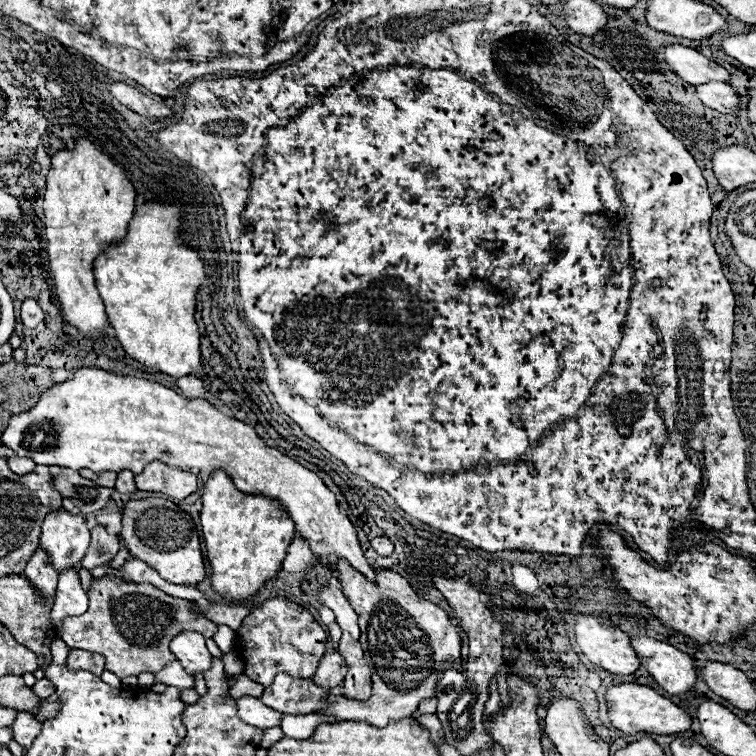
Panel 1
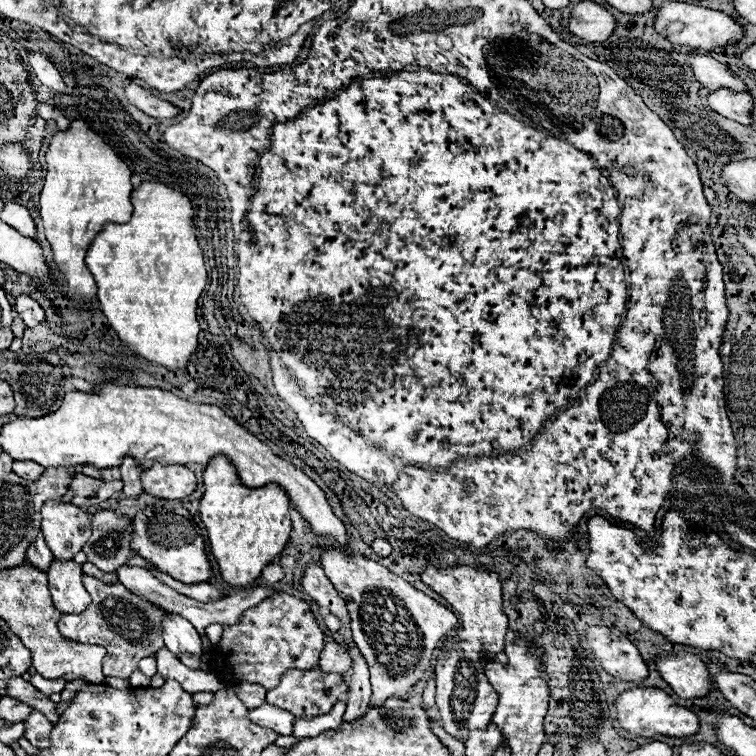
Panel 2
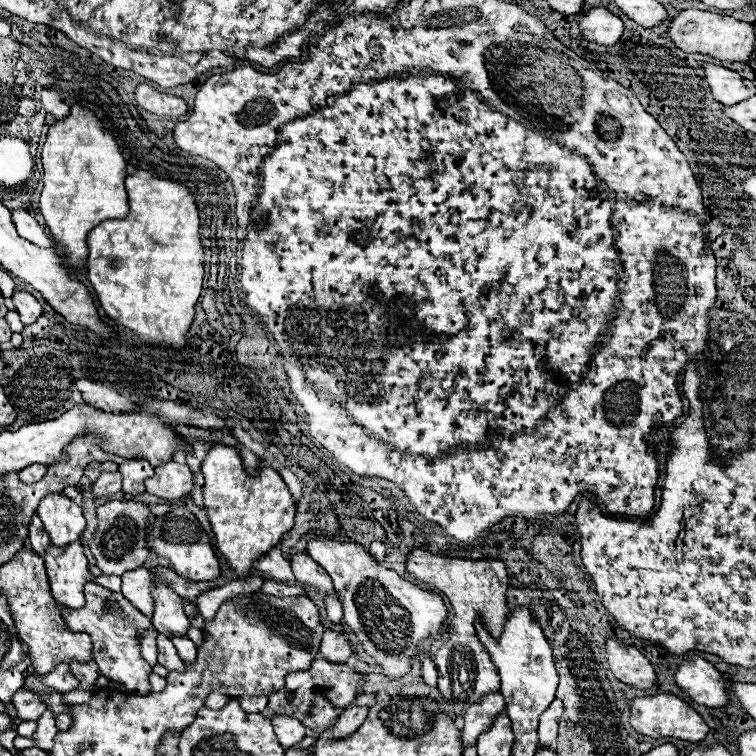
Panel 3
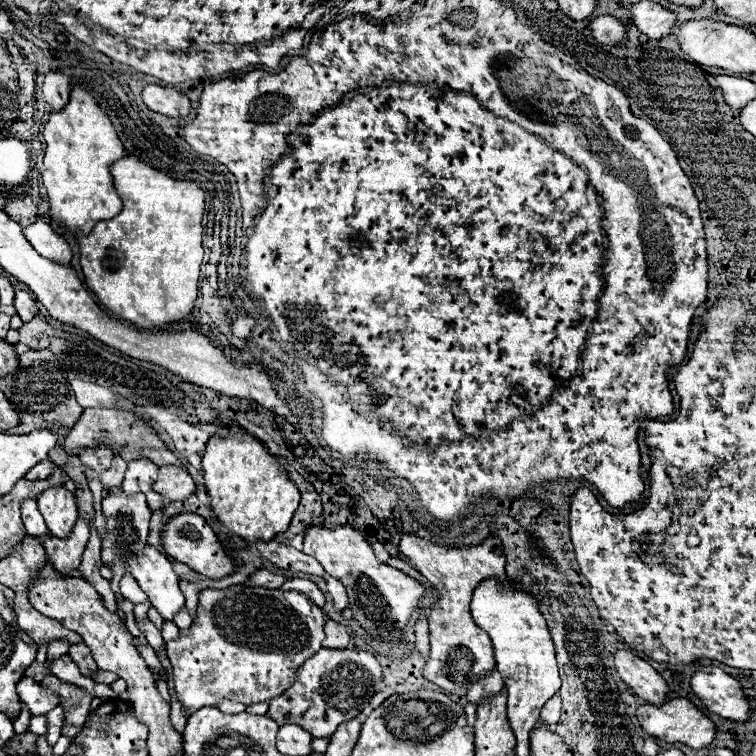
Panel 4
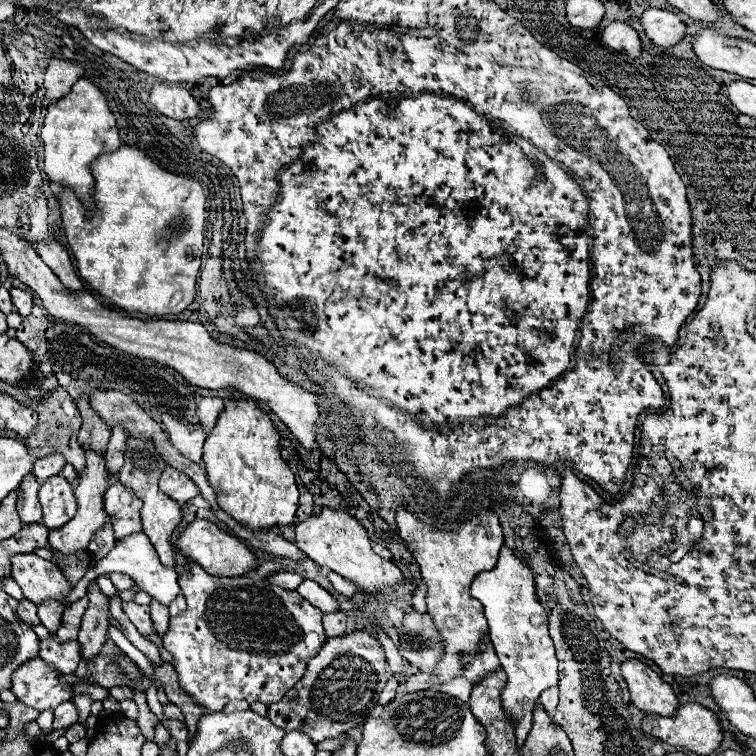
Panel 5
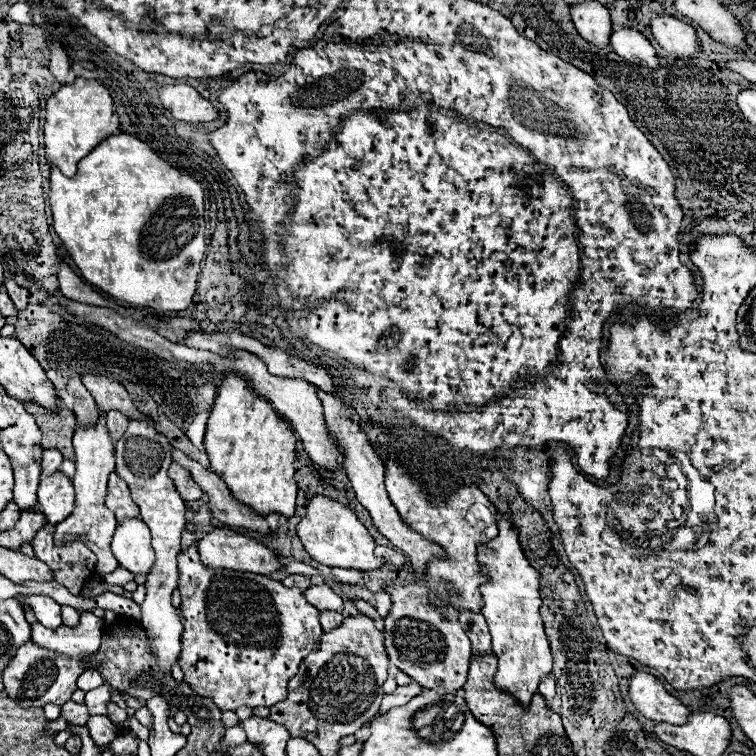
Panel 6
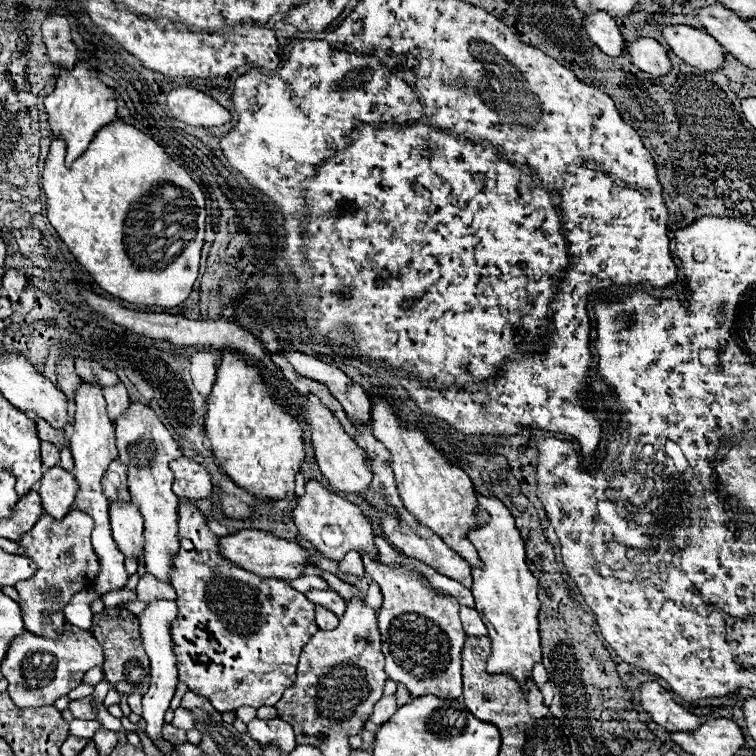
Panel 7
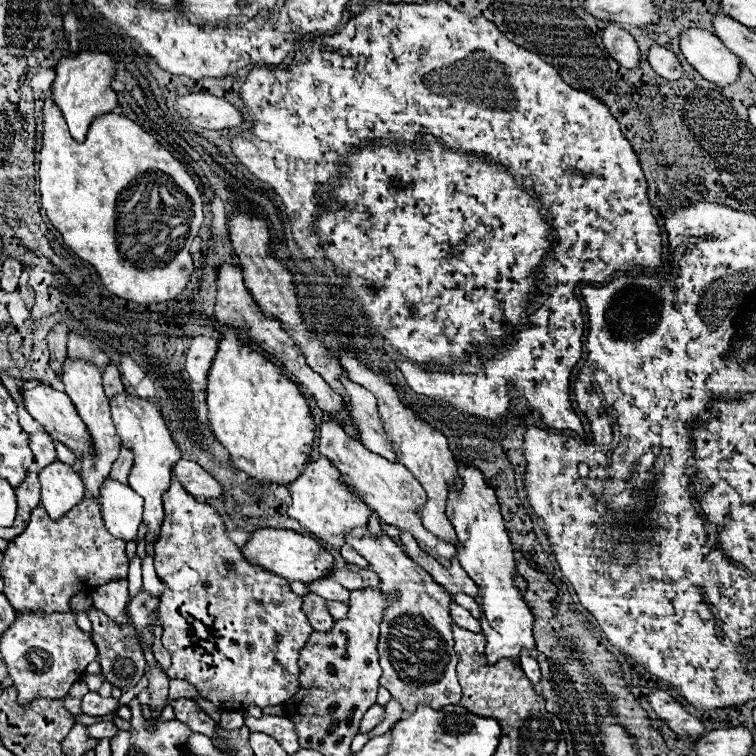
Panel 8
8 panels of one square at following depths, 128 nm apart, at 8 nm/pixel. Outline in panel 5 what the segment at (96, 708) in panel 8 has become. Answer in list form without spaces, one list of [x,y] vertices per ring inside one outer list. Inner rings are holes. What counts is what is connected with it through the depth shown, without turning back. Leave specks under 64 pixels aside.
[[[64,702],[54,710],[54,730],[62,730],[78,722],[78,710],[72,702]]]

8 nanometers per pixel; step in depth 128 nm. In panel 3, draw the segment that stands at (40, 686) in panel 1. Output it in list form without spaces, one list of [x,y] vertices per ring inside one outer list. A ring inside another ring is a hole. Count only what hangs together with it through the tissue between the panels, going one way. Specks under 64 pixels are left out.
[[[58,666],[52,670],[52,674],[46,674],[40,678],[40,682],[56,692],[70,692],[76,688],[76,678],[70,674],[70,666]]]

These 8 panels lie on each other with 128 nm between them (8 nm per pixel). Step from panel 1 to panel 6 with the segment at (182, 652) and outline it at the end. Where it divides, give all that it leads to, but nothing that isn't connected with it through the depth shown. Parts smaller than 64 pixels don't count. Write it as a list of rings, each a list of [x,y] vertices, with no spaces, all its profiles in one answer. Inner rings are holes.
[[[128,518],[128,522],[118,524],[112,538],[112,552],[118,564],[132,574],[148,576],[156,560],[150,546],[150,530],[140,518]],[[61,606],[61,615],[63,625],[76,627],[79,624],[80,613],[70,606]]]

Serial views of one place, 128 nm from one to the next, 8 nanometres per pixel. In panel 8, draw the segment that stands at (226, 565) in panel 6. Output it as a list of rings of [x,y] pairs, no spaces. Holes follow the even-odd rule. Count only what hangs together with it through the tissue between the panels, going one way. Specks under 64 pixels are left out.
[[[260,528],[260,530],[252,532],[250,540],[240,550],[250,564],[256,564],[256,566],[264,568],[266,572],[278,574],[290,582],[300,580],[304,584],[314,582],[316,578],[324,578],[332,570],[332,562],[334,562],[332,554],[326,552],[326,548],[320,542],[316,542],[310,536],[300,536],[294,530]]]

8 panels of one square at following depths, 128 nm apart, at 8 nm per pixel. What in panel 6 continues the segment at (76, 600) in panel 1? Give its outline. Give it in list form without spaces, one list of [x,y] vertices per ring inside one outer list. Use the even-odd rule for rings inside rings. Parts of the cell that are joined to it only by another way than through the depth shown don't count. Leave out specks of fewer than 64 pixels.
[[[100,410],[100,422],[92,428],[76,428],[74,434],[74,450],[76,450],[76,476],[72,478],[76,488],[76,508],[74,512],[56,526],[54,542],[56,546],[64,546],[68,542],[82,540],[98,559],[95,570],[100,577],[105,577],[112,570],[116,570],[116,558],[110,552],[110,540],[116,530],[114,514],[104,506],[108,476],[114,470],[114,446],[108,438],[108,430],[104,424],[104,412]]]

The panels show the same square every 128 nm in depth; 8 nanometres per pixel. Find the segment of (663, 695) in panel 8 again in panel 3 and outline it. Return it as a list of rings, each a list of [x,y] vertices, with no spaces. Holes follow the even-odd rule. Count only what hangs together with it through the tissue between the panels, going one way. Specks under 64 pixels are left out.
[[[608,638],[606,658],[612,674],[624,684],[646,690],[656,682],[656,672],[652,664],[634,646],[626,646],[626,644],[620,644],[616,638]]]

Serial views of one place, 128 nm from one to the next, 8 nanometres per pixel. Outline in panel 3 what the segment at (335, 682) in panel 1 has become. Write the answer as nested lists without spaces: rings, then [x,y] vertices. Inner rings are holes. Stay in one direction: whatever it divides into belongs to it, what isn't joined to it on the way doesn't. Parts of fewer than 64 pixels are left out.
[[[326,630],[324,638],[322,638],[320,654],[322,654],[322,658],[326,658],[334,664],[344,664],[352,656],[352,650],[350,650],[350,646],[348,646],[348,642],[344,640],[342,634]]]

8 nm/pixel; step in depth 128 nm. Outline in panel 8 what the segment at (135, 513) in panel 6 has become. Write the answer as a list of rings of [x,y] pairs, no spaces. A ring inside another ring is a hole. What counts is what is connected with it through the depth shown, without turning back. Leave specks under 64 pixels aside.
[[[122,448],[118,460],[112,464],[110,478],[112,478],[112,480],[118,480],[118,482],[122,482],[122,484],[126,484],[126,482],[128,482],[130,468],[132,468],[132,452],[130,452],[128,448]]]

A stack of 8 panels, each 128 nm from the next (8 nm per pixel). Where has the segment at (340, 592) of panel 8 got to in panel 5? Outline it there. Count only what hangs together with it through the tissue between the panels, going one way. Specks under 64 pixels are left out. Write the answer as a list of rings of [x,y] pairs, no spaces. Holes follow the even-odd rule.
[[[274,572],[266,578],[270,584],[274,586],[280,586],[280,588],[286,588],[286,590],[296,590],[296,586],[304,580],[300,574],[294,574],[294,572]]]

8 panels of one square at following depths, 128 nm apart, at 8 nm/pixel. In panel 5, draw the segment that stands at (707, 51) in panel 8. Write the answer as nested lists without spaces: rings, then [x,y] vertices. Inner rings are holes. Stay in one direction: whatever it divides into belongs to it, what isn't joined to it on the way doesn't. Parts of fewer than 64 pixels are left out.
[[[660,8],[644,10],[640,16],[640,24],[646,36],[654,44],[664,46],[664,48],[678,44],[686,34],[686,26],[676,14],[668,10],[660,10]]]

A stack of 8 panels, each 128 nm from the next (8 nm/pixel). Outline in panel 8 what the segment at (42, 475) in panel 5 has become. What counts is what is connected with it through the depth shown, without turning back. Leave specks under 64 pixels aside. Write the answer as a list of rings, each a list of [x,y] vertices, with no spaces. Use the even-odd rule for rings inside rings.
[[[42,432],[30,434],[30,448],[34,452],[34,460],[38,468],[46,468],[48,464],[56,462],[54,440],[48,434],[42,434]]]

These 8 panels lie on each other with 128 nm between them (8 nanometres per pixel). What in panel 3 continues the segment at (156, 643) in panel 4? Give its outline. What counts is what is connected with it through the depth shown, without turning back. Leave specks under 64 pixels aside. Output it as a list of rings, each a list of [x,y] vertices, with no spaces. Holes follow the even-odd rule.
[[[158,634],[158,664],[170,672],[184,672],[184,662],[178,658],[174,644],[162,634]]]

